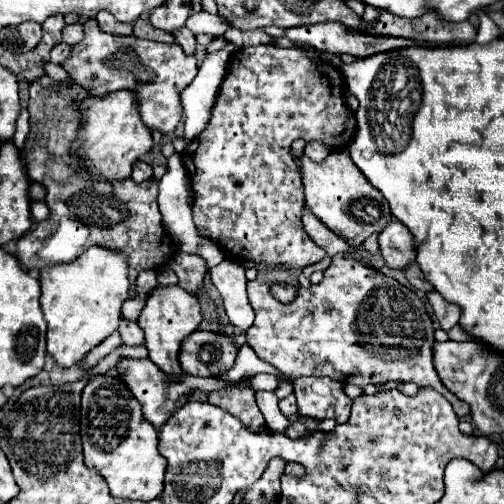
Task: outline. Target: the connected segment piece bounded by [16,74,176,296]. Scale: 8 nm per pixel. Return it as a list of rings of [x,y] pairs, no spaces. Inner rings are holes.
[[[46,74],[30,84],[30,134],[24,144],[24,158],[30,178],[48,190],[46,204],[50,208],[50,218],[38,224],[38,230],[18,240],[16,256],[24,268],[44,268],[50,264],[68,264],[92,244],[114,248],[130,258],[132,296],[138,272],[166,264],[176,248],[172,248],[172,244],[160,244],[166,234],[162,228],[162,214],[156,206],[156,180],[146,180],[142,184],[136,184],[132,178],[120,182],[108,182],[102,178],[92,180],[88,178],[90,172],[82,166],[82,158],[70,154],[80,134],[80,104],[86,96],[88,90],[72,80],[58,84]],[[34,238],[40,240],[38,254],[32,250]]]

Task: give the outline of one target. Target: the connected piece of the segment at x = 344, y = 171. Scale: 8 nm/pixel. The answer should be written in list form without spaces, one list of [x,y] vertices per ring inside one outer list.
[[[332,150],[320,164],[304,156],[302,168],[306,206],[310,206],[312,214],[350,246],[360,246],[370,234],[380,234],[388,222],[396,220],[392,218],[386,198],[364,178],[348,150]]]

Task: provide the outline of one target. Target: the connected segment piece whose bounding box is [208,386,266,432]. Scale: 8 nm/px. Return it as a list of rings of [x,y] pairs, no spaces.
[[[232,388],[232,390],[222,390],[222,392],[210,392],[208,402],[222,408],[224,412],[240,418],[248,430],[266,430],[266,420],[254,400],[254,390],[250,388]]]

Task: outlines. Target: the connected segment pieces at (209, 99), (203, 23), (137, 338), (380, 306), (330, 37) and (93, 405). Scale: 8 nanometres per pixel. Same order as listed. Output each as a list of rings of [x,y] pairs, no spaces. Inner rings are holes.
[[[228,44],[224,50],[208,54],[202,66],[198,68],[198,74],[192,80],[192,84],[188,84],[182,90],[180,100],[182,100],[182,108],[186,114],[182,138],[186,142],[196,138],[208,124],[210,108],[214,106],[216,94],[220,90],[220,82],[224,80],[224,74],[226,74],[226,68],[234,50],[236,46]]]
[[[196,12],[186,20],[186,26],[194,32],[194,34],[214,34],[214,36],[222,36],[230,26],[228,22],[224,22],[224,18],[208,14],[208,12]]]
[[[122,320],[120,324],[120,336],[122,336],[122,342],[128,344],[128,346],[140,346],[144,342],[144,332],[138,328],[136,322],[126,322]]]
[[[344,254],[332,256],[332,264],[324,270],[324,278],[318,286],[310,286],[308,290],[296,288],[296,298],[292,300],[292,304],[282,304],[272,296],[272,286],[282,280],[284,270],[260,270],[258,278],[254,282],[248,282],[248,300],[256,312],[256,320],[248,328],[246,338],[258,358],[270,362],[292,380],[302,376],[326,376],[342,384],[350,382],[362,388],[368,384],[386,384],[390,380],[414,382],[418,386],[434,388],[436,392],[440,392],[454,406],[454,412],[458,416],[466,416],[470,412],[470,406],[466,402],[460,402],[456,394],[448,392],[436,374],[432,362],[432,346],[436,342],[434,326],[424,302],[416,296],[414,290],[402,286],[398,280],[388,278],[374,268],[364,266],[352,256],[344,258]]]
[[[322,22],[322,24],[312,24],[312,26],[300,26],[296,30],[284,30],[286,38],[292,40],[294,44],[306,44],[318,52],[330,52],[330,54],[354,54],[354,56],[372,56],[378,52],[388,52],[388,50],[396,50],[396,48],[404,48],[410,46],[414,42],[408,42],[404,38],[374,38],[374,36],[366,36],[358,30],[352,30],[340,22]]]
[[[100,374],[88,380],[82,390],[80,436],[84,446],[84,464],[96,468],[116,498],[154,500],[164,490],[166,462],[158,450],[158,430],[144,420],[140,402],[132,398],[120,376]]]

